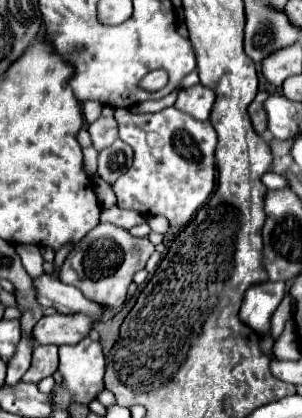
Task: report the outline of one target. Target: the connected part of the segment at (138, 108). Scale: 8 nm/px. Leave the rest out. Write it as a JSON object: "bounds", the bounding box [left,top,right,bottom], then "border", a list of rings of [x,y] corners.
{"bounds":[132,91,176,113],"border":[[[172,91],[170,95],[158,99],[158,101],[140,101],[132,107],[132,111],[134,113],[156,113],[156,111],[162,111],[162,109],[174,105],[174,101],[176,101],[176,91]]]}

